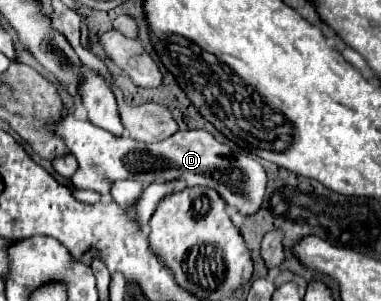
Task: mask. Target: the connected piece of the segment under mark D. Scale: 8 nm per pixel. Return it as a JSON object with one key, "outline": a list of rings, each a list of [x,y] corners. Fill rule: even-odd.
{"outline":[[[71,113],[45,125],[57,135],[71,155],[75,155],[79,169],[71,177],[75,189],[91,189],[109,197],[109,183],[115,179],[135,179],[141,183],[157,181],[181,181],[185,187],[209,187],[215,189],[225,203],[233,203],[239,213],[249,215],[261,207],[267,177],[259,158],[240,150],[233,151],[226,143],[219,143],[211,133],[203,129],[177,131],[161,143],[139,143],[131,137],[113,137],[103,129],[97,129],[89,121],[79,121]]]}

